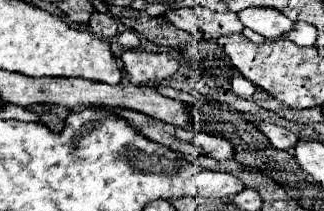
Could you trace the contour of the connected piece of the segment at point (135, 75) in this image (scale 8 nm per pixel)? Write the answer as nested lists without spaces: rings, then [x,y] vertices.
[[[125,51],[121,57],[134,85],[147,86],[169,79],[177,71],[177,61],[167,53]]]

